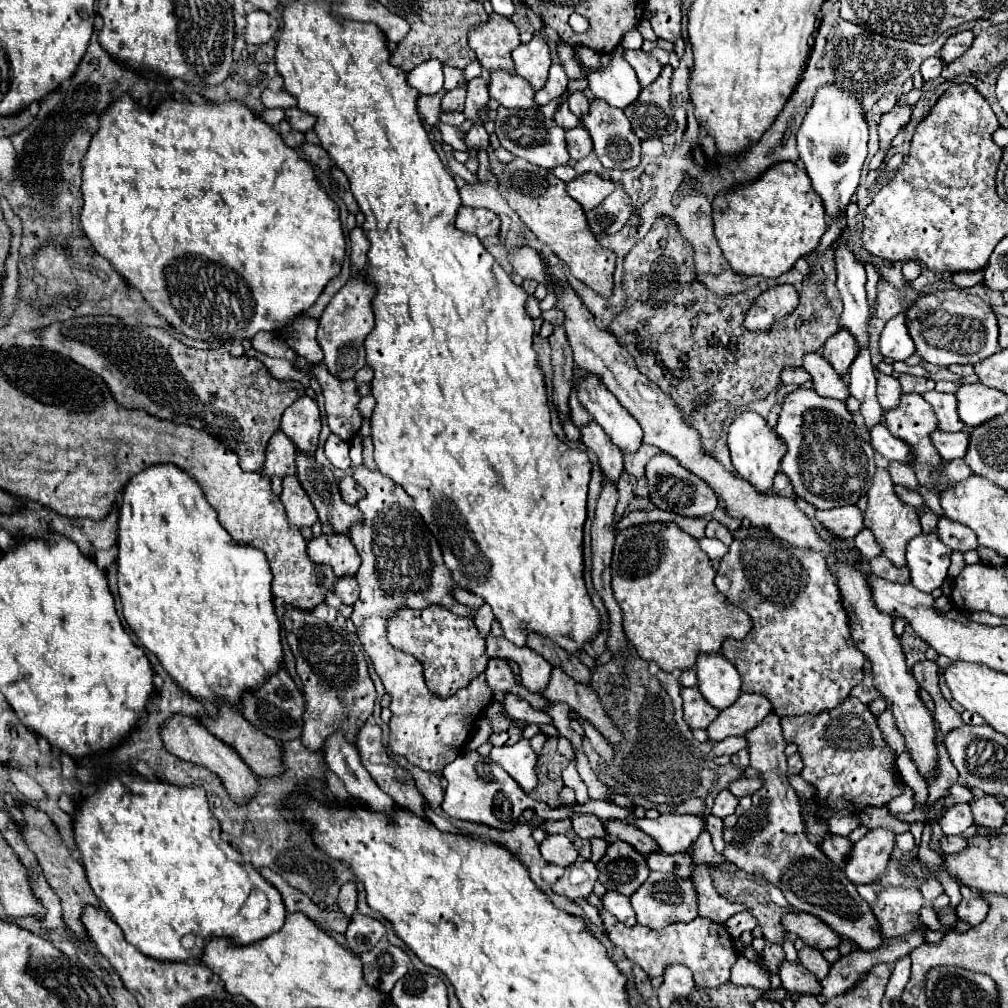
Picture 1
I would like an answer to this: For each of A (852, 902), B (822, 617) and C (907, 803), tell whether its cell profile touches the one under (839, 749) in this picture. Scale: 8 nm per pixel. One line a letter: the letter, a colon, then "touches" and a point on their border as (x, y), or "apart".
A: touches (805, 826)
B: touches (818, 713)
C: touches (898, 795)

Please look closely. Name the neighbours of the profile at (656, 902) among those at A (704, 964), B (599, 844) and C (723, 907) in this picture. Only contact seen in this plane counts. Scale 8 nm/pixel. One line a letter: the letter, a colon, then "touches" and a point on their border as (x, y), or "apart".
A: touches (666, 925)
B: apart
C: touches (695, 896)

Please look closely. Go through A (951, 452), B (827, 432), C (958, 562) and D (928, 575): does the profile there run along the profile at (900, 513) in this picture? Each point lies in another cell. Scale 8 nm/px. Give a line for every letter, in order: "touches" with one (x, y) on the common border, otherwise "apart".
A: apart
B: touches (872, 480)
C: apart
D: touches (906, 547)

